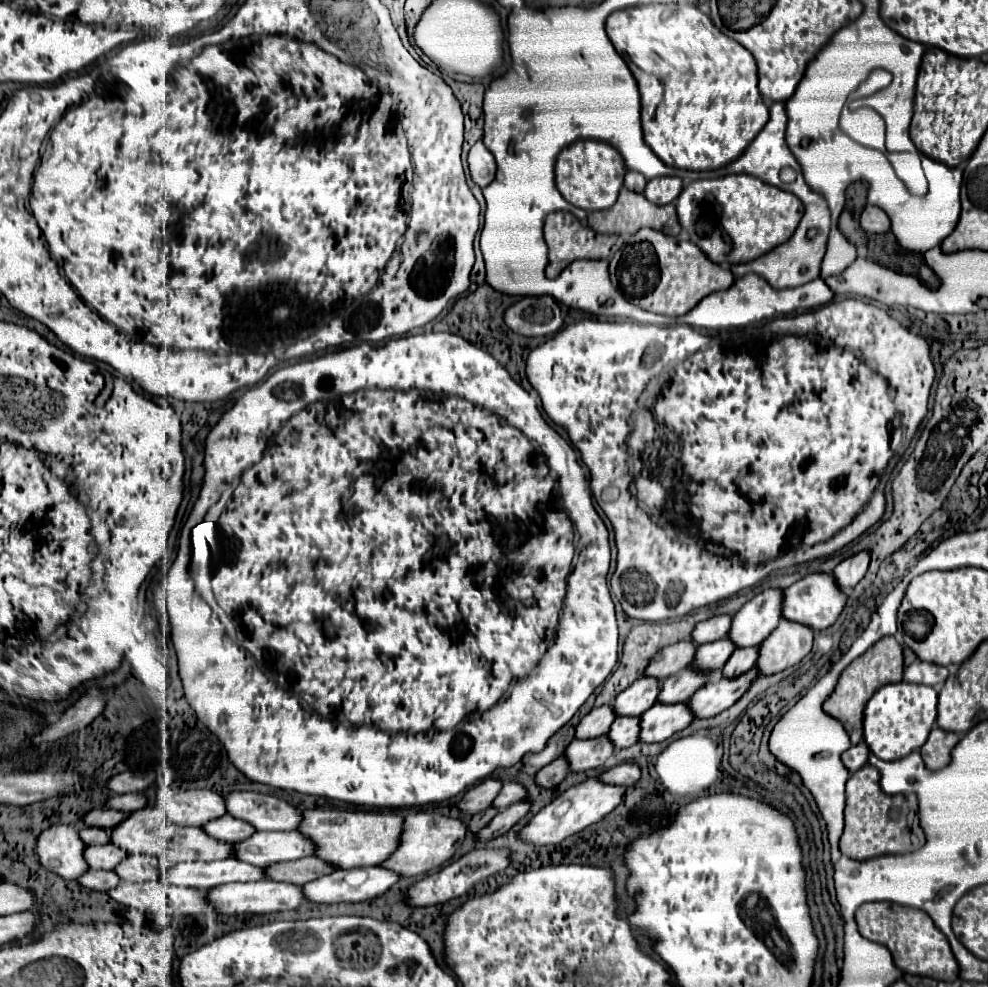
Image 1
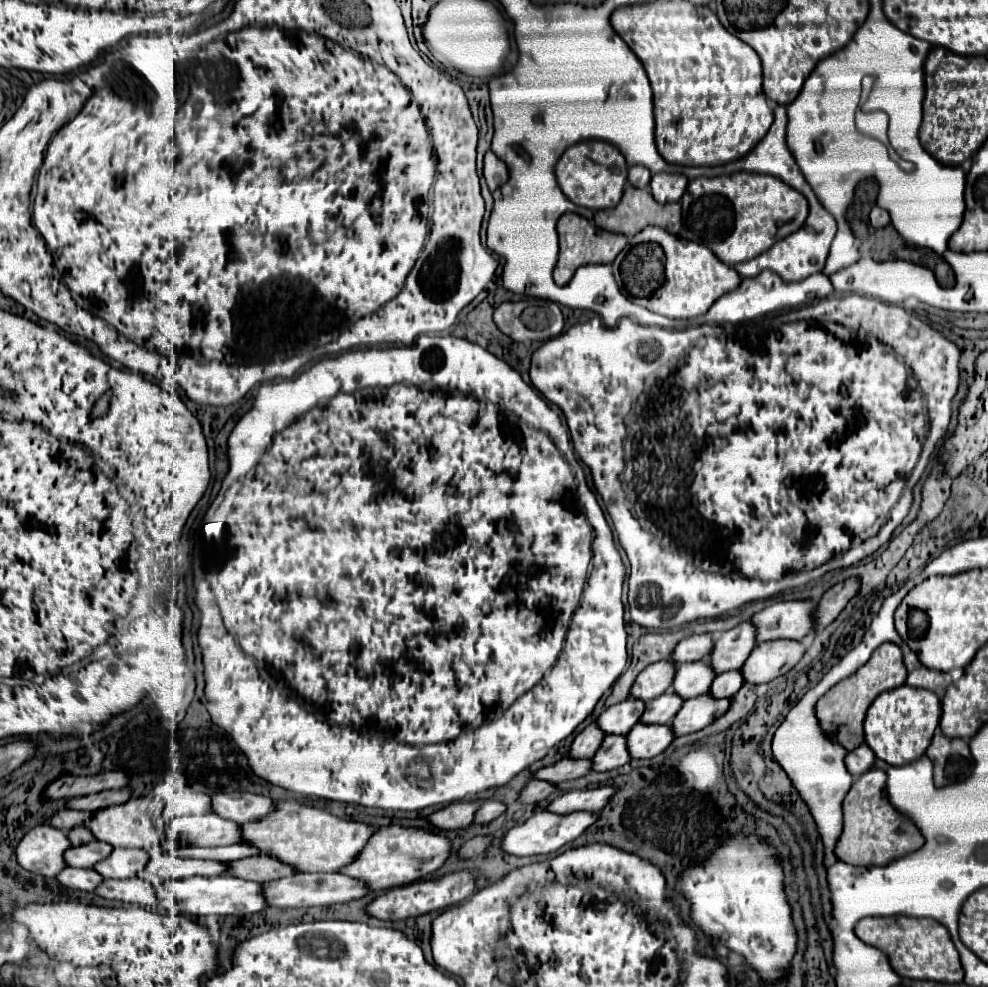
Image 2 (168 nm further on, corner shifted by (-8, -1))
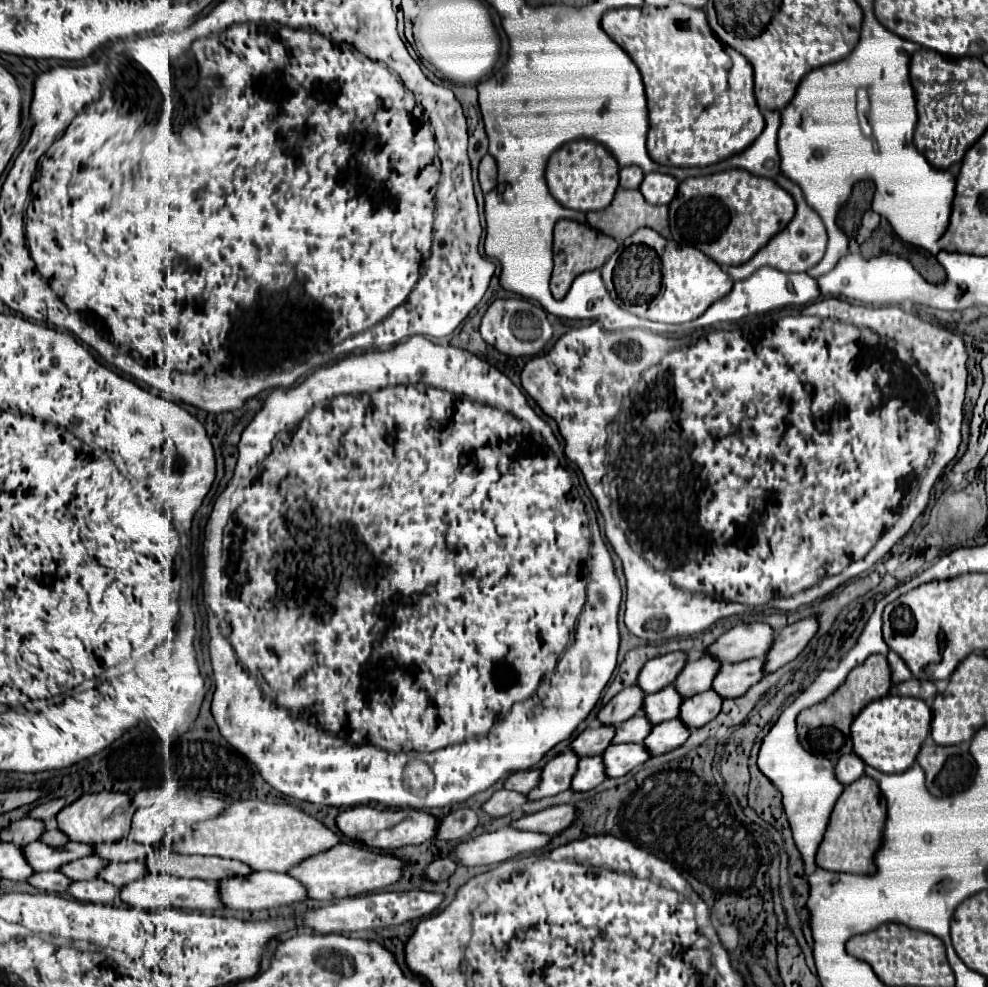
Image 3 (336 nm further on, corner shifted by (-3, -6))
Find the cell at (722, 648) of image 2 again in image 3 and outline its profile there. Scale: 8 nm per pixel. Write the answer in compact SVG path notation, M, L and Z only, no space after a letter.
M706 653L700 659L688 661L684 671L676 677L674 685L680 691L680 695L684 695L684 699L692 697L700 691L708 691L712 687L714 677L720 671L720 667L722 667L722 663L716 657L712 657L710 653Z

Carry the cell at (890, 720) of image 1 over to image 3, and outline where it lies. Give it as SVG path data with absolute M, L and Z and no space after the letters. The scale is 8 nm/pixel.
M886 695L866 705L852 723L854 753L864 759L866 765L882 773L902 773L914 765L920 745L930 733L930 707L916 697Z

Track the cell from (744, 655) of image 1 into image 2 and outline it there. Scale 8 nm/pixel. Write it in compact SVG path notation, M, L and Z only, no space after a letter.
M731 670L725 674L719 674L713 680L713 686L709 688L711 698L733 698L737 690L743 686L743 676L739 670Z

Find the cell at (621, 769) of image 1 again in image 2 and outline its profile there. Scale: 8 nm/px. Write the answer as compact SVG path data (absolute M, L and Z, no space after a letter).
M599 786L599 788L587 788L587 790L571 790L561 796L557 796L545 810L553 814L573 814L579 810L585 812L599 812L609 798L615 794L615 788L611 786Z

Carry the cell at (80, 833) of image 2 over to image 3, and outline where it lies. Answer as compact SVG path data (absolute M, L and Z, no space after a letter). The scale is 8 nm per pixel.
M48 829L48 831L44 831L44 835L40 837L40 841L44 841L50 847L64 847L70 839L60 829Z

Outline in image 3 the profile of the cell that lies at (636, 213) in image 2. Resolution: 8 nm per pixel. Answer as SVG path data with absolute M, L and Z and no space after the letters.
M618 189L610 207L586 213L586 219L590 227L614 239L626 239L640 227L650 227L664 237L670 235L668 207L646 203L638 189Z

